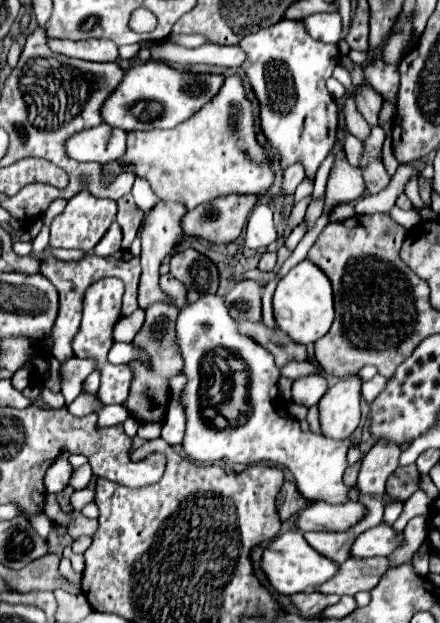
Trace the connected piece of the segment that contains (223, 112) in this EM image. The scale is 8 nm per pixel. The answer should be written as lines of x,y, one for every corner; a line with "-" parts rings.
237,74
229,76
217,98
185,124
173,130
129,132
129,152
125,152
117,166
105,164
105,170
105,180
113,180
117,172
133,172
149,180
161,200
181,202
187,210
225,194
265,194
275,180
267,150
257,140
253,106

